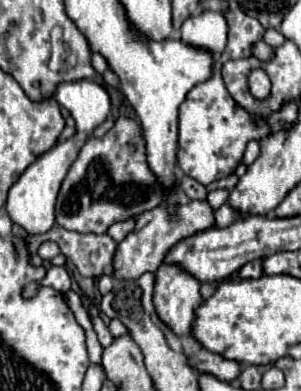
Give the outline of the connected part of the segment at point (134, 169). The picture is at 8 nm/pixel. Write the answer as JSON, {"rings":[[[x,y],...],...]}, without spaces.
{"rings":[[[117,117],[113,129],[109,129],[103,137],[91,137],[85,141],[77,159],[69,167],[67,177],[63,179],[63,185],[61,185],[61,191],[57,197],[57,213],[55,213],[57,225],[61,225],[69,231],[77,231],[77,233],[101,235],[101,233],[107,233],[111,223],[139,217],[143,211],[155,209],[157,205],[167,201],[175,193],[175,189],[177,187],[165,189],[161,185],[161,181],[155,177],[155,173],[149,169],[147,153],[145,153],[145,139],[141,135],[139,123],[129,117]]]}

